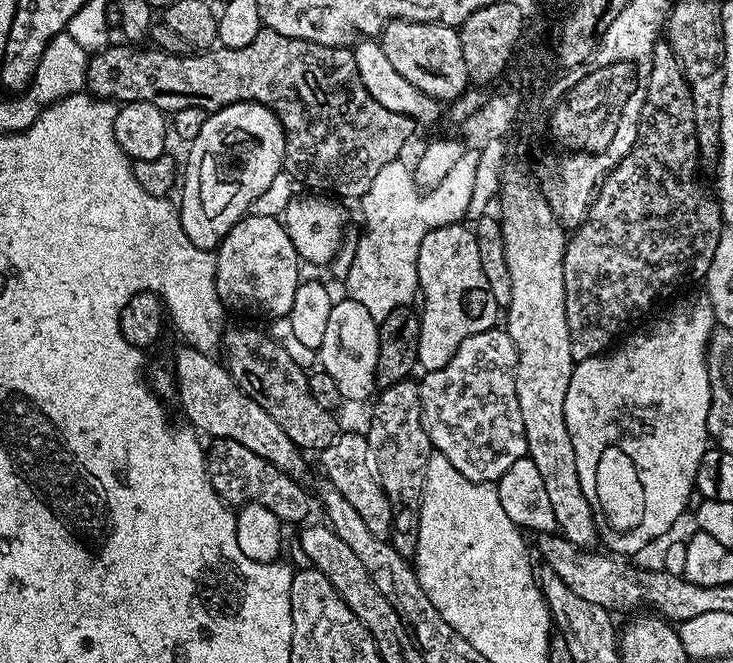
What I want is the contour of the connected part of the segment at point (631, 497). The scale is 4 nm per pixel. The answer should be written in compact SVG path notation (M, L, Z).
M707 299L684 300L676 304L661 320L653 322L649 328L641 330L637 336L632 336L624 345L605 350L599 356L591 356L579 361L572 369L570 386L566 386L566 430L570 434L570 443L574 445L574 458L578 466L578 482L582 482L582 494L586 494L586 502L590 502L590 510L594 514L596 535L599 543L605 544L609 553L620 558L632 558L635 552L643 550L647 544L655 542L659 536L664 536L676 524L676 519L684 512L688 499L694 496L696 487L696 471L698 462L702 462L702 454L710 446L708 434L708 415L710 414L710 374L708 373L708 339L712 337L717 327L716 314Z

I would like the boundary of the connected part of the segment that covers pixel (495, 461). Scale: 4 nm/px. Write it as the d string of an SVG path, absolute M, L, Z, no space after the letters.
M497 326L466 338L442 370L419 377L422 422L433 449L447 458L458 474L474 482L498 481L514 462L528 455L516 393L517 362L510 334Z

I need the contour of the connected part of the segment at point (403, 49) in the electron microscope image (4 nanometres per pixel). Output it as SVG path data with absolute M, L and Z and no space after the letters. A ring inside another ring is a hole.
M395 20L387 24L378 39L382 50L386 50L386 58L390 58L390 66L394 66L406 82L418 86L418 90L428 96L450 102L470 87L466 58L462 58L462 42L456 28L430 22Z

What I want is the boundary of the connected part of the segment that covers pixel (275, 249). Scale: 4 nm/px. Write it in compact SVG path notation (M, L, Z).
M249 214L239 220L226 234L219 248L215 249L216 257L216 293L225 309L236 312L249 312L252 316L287 317L290 306L294 306L294 290L298 290L302 279L302 261L290 242L290 234L283 223L275 216Z

